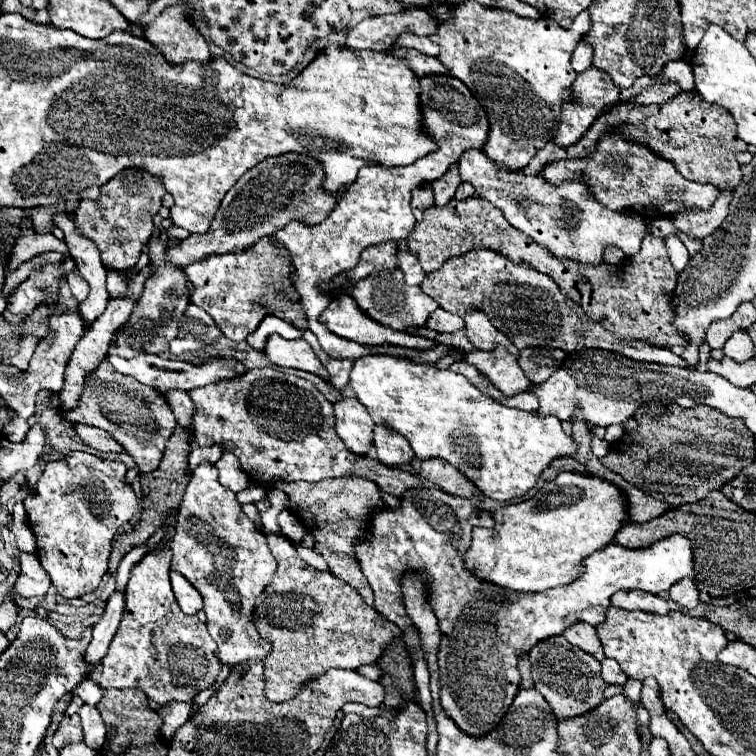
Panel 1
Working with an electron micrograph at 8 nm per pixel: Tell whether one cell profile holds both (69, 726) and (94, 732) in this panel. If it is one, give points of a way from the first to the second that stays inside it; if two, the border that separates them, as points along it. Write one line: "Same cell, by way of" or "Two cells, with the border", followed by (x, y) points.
Two cells, with the border (83, 704), (79, 712), (81, 717), (81, 724), (83, 727), (83, 742)

